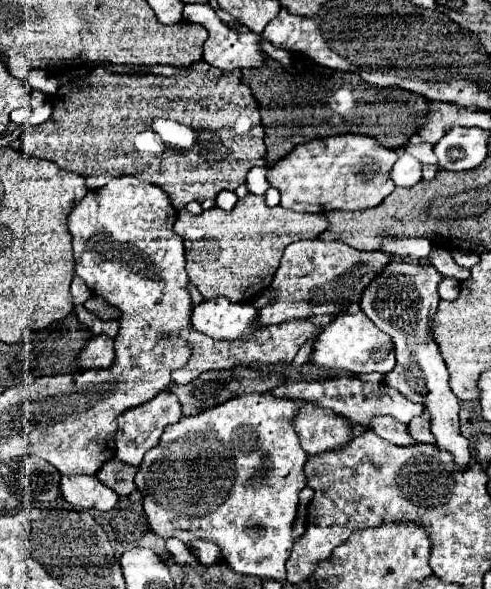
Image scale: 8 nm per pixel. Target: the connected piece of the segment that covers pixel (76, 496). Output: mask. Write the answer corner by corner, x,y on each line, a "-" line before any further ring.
63,476
61,492
67,502
85,510
107,512
113,510
119,500
119,496
95,476

